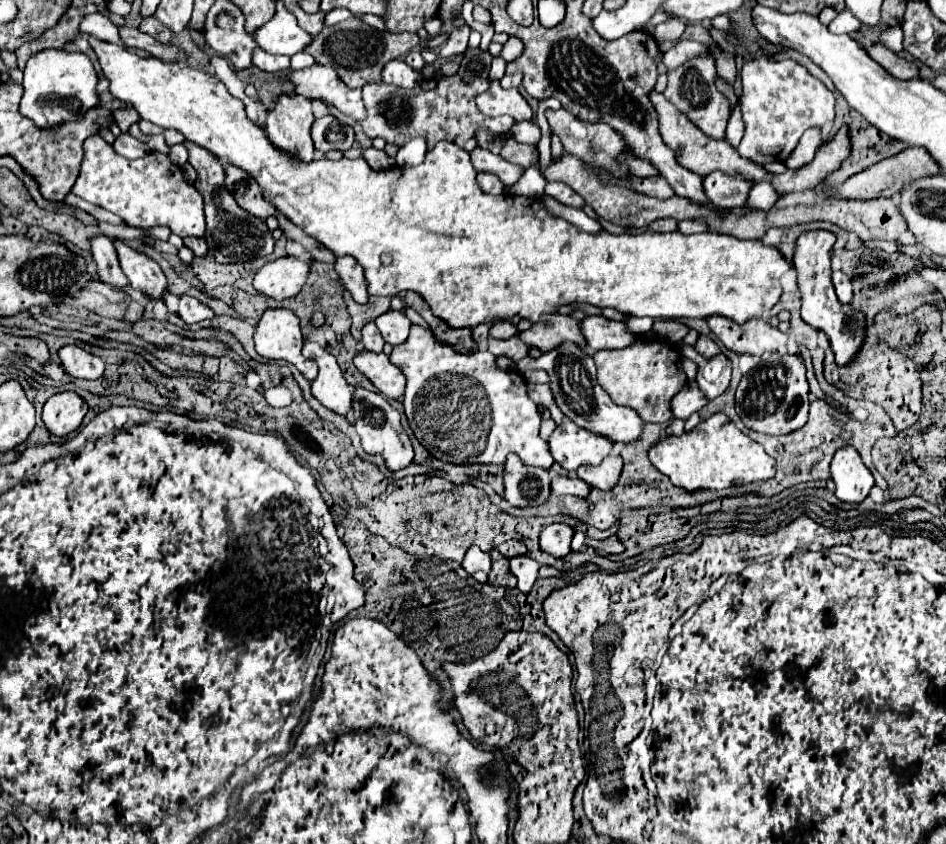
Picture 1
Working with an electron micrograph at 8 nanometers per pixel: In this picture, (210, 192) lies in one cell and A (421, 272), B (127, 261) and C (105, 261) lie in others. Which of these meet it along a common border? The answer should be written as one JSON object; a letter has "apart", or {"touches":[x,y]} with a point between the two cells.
{"A":{"touches":[204,149]},"B":"apart","C":"apart"}

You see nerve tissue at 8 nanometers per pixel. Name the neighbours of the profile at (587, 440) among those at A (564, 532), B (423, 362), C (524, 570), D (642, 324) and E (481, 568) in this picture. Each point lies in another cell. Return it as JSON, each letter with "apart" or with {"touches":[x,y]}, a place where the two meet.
{"A":"apart","B":{"touches":[549,451]},"C":"apart","D":"apart","E":"apart"}

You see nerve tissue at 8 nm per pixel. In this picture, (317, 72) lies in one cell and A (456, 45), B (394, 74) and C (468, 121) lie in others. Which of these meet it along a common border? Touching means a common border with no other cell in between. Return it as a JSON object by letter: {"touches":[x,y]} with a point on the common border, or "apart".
{"A":"apart","B":"apart","C":{"touches":[364,105]}}

